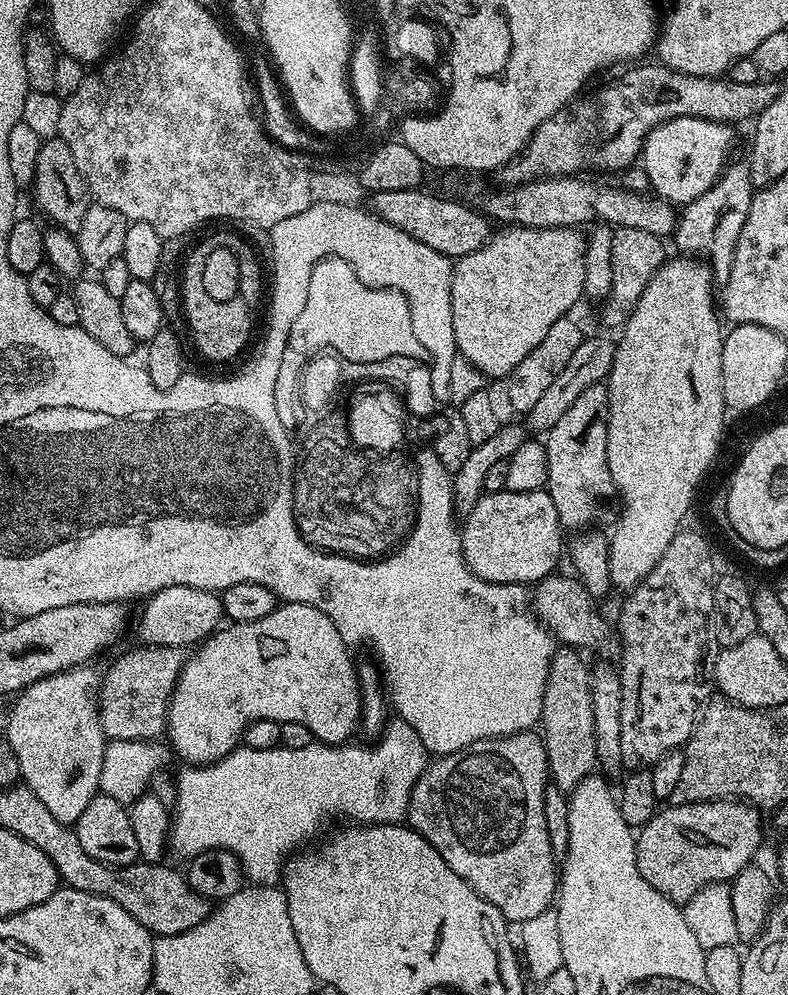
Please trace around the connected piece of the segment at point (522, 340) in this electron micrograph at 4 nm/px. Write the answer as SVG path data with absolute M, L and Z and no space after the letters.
M504 226L481 248L459 257L452 266L450 314L456 351L484 376L506 378L546 338L554 322L565 319L584 296L583 235L571 228L517 228Z

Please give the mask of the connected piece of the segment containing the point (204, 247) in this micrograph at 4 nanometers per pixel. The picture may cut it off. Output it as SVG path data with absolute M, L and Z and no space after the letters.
M212 234L205 238L196 249L194 247L187 253L186 263L183 265L184 272L184 298L182 294L182 304L184 300L184 312L188 315L188 328L192 331L192 340L196 343L196 348L208 360L232 360L248 344L248 339L252 336L254 321L244 316L244 308L240 304L216 304L216 300L208 300L204 292L200 292L200 264L204 264L204 256L208 256L216 248L216 235Z

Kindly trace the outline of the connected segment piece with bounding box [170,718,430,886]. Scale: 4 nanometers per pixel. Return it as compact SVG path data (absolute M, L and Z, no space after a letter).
M392 718L385 723L384 731L379 733L377 742L373 748L359 748L356 742L348 742L343 746L333 746L314 742L310 746L301 746L299 750L290 750L286 747L271 748L270 750L250 750L249 748L238 746L230 754L223 756L218 762L213 764L201 764L199 766L181 767L180 776L175 777L176 801L174 803L174 815L172 816L172 831L170 833L170 848L180 856L191 858L201 856L204 852L213 852L216 848L225 848L228 852L233 852L242 866L245 877L256 886L276 886L281 883L284 865L288 863L290 857L297 850L303 849L307 840L312 840L320 831L324 824L332 820L332 816L345 816L348 822L355 822L360 826L369 824L399 824L408 815L408 803L410 794L418 782L418 778L428 769L430 754L426 746L422 746L422 738L418 738L414 726L410 722L399 718Z

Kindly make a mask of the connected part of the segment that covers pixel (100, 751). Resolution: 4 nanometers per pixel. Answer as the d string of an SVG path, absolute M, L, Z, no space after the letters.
M91 663L79 664L76 668L71 668L65 672L59 672L53 676L42 678L38 682L28 685L23 692L15 697L16 705L8 712L8 736L6 743L12 747L14 754L18 758L18 766L20 767L21 781L29 788L34 790L34 794L38 794L39 800L46 806L46 810L50 810L50 814L54 814L54 818L58 818L58 822L72 826L75 825L78 818L82 818L82 810L86 810L86 806L90 806L90 802L100 792L100 779L102 778L102 762L106 745L106 737L102 730L102 722L100 721L100 682L102 679L101 669L92 668Z

